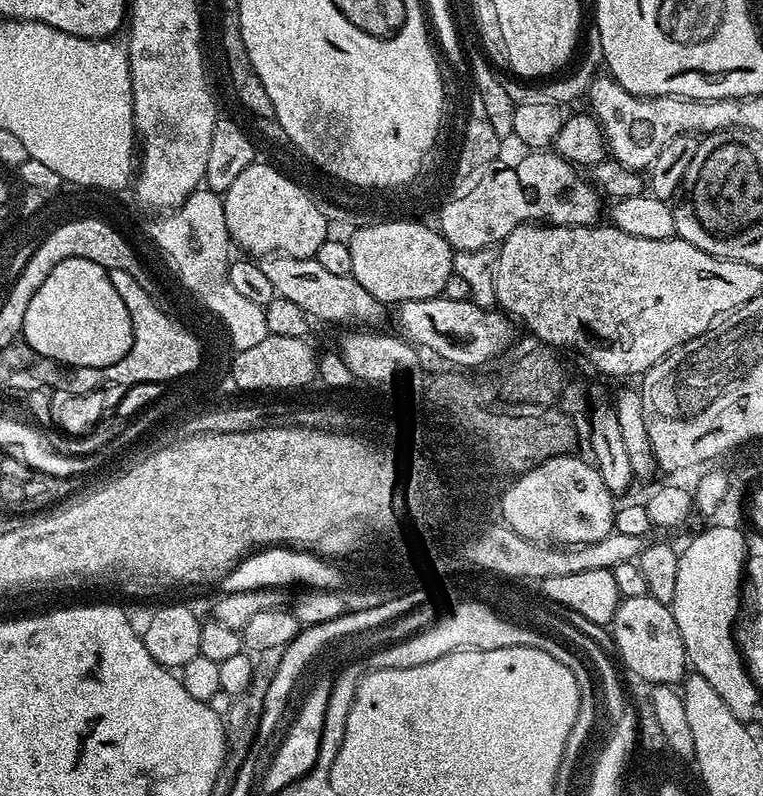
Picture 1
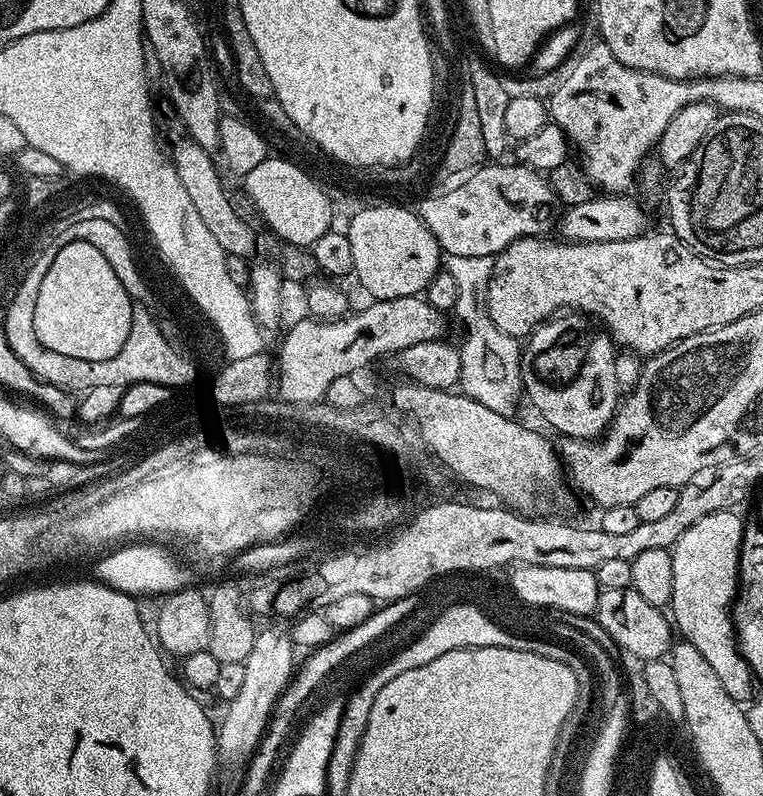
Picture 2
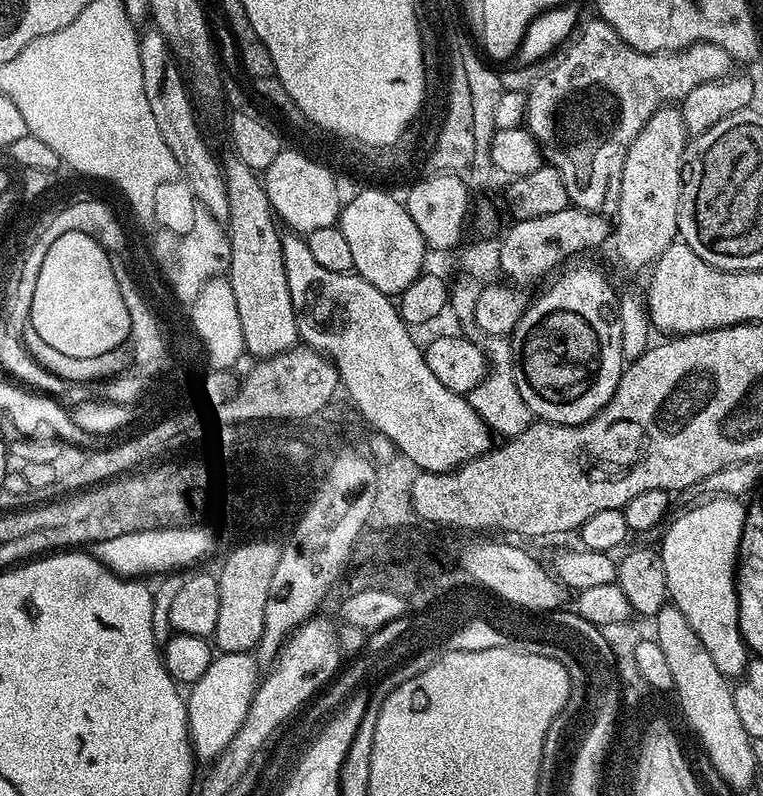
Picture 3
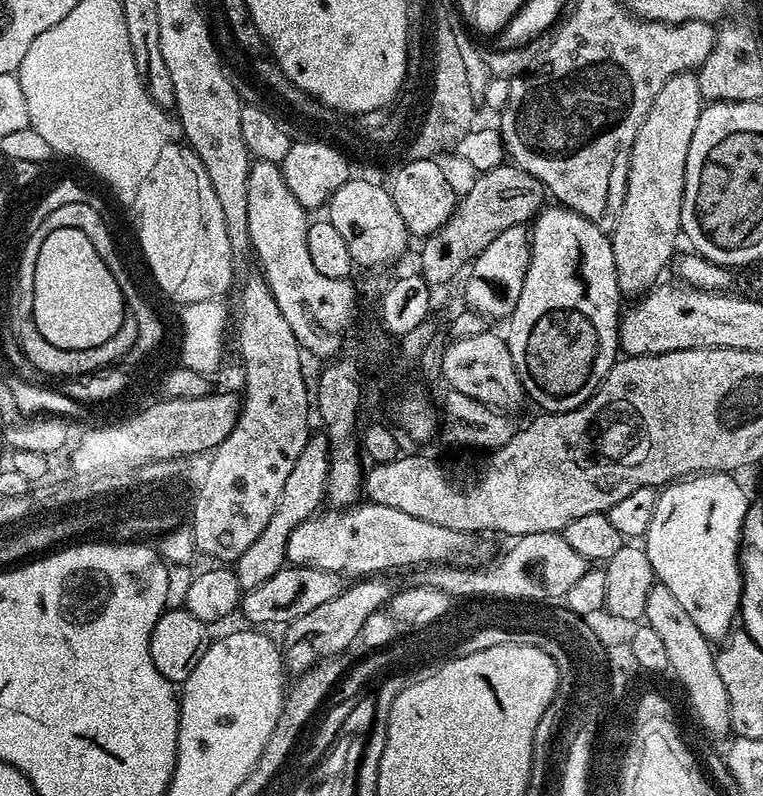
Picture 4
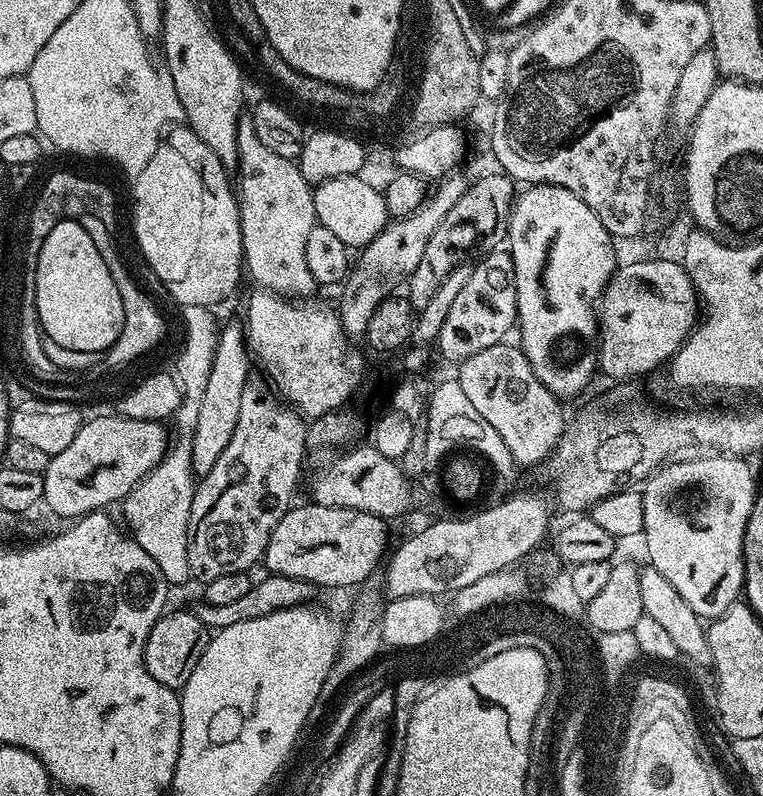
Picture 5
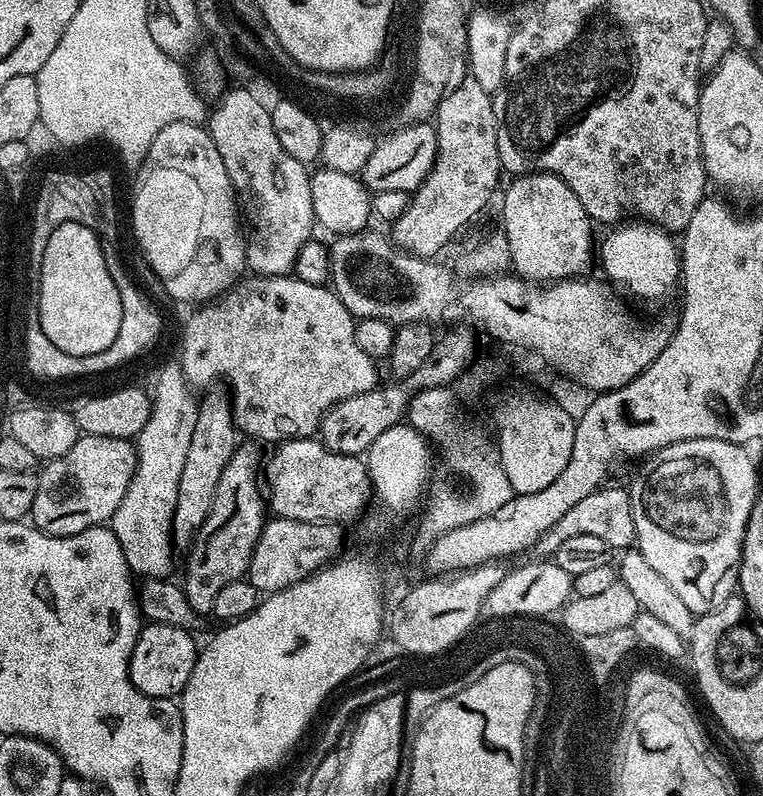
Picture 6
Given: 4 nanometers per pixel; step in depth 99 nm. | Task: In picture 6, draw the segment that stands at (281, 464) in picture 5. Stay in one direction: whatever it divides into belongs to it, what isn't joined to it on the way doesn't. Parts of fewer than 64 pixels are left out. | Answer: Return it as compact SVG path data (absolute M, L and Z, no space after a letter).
M252 442L246 443L250 444L241 443L226 462L222 476L218 478L218 488L214 490L214 500L210 502L210 514L206 514L206 522L201 526L198 538L192 541L187 553L188 569L184 572L182 587L196 614L211 613L214 598L218 598L222 586L226 582L241 579L247 573L252 561L252 551L256 549L256 543L266 523L266 496L262 491L262 456L260 460L260 452Z

